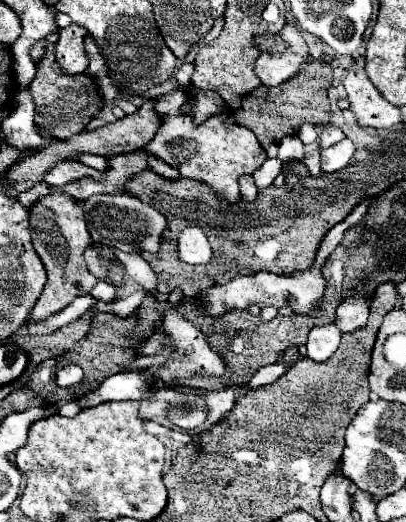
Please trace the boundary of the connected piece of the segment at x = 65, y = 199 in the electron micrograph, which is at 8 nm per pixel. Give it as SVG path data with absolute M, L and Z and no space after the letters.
M60 191L52 195L44 195L32 207L28 207L28 217L30 217L34 249L48 273L48 281L40 295L40 301L34 305L28 317L28 321L32 321L32 319L46 319L48 315L64 309L78 295L86 295L98 283L98 279L88 273L82 257L84 249L90 245L90 233L86 229L82 205L76 203L76 199Z

